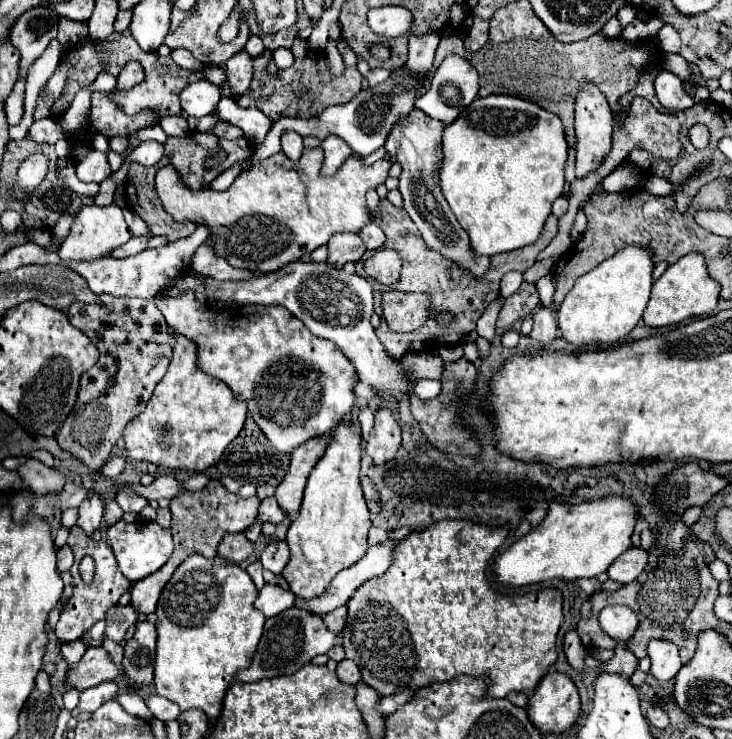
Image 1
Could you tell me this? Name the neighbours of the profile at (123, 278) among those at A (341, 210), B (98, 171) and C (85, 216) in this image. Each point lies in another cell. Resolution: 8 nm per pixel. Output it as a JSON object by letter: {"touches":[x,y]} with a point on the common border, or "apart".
{"A":{"touches":[206,225]},"B":"apart","C":{"touches":[89,261]}}

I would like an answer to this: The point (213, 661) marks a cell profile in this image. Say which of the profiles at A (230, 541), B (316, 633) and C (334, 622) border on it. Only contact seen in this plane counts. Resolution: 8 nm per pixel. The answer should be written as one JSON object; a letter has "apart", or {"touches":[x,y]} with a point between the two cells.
{"A":{"touches":[227,560]},"B":{"touches":[254,652]},"C":"apart"}

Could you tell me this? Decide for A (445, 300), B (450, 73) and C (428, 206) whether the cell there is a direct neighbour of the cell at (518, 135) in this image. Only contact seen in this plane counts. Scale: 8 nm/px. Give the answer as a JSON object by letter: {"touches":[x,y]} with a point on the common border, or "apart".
{"A":{"touches":[524,245]},"B":{"touches":[461,111]},"C":{"touches":[448,202]}}

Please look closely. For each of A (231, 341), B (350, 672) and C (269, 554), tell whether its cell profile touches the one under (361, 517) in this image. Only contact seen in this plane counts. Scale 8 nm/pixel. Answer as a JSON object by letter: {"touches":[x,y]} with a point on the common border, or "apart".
{"A":{"touches":[336,426]},"B":"apart","C":{"touches":[289,556]}}

